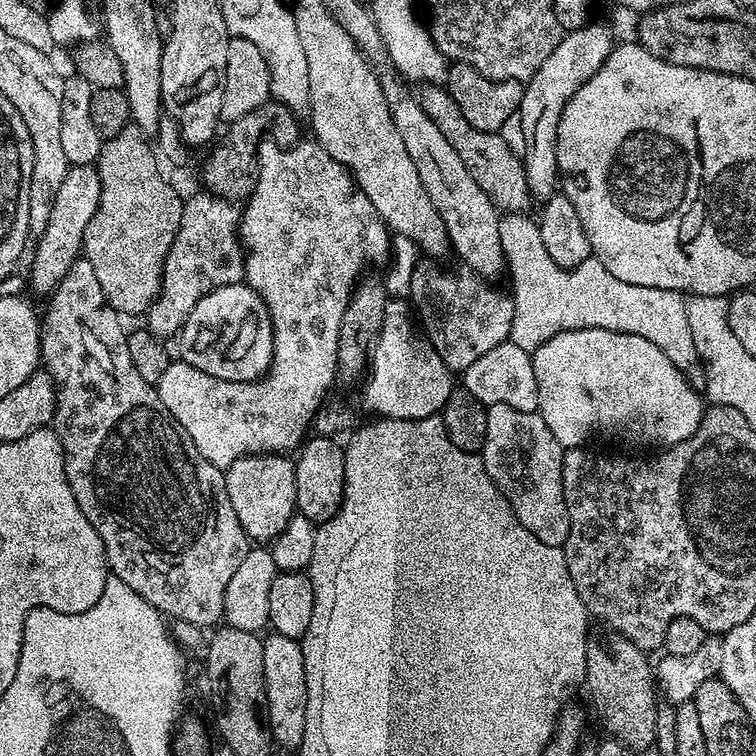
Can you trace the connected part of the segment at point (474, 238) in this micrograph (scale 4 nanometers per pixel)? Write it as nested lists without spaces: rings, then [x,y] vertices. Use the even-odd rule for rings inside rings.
[[[385,66],[376,72],[378,82],[382,86],[382,94],[386,94],[386,106],[390,106],[390,118],[394,118],[394,126],[398,130],[398,135],[402,137],[402,142],[406,145],[406,151],[410,153],[410,158],[414,161],[414,166],[418,166],[418,178],[422,178],[422,186],[426,186],[426,194],[430,194],[430,202],[434,202],[434,210],[442,218],[442,222],[448,231],[448,243],[451,251],[456,252],[460,260],[464,260],[463,267],[469,272],[475,272],[477,276],[485,278],[496,278],[499,272],[503,273],[506,268],[504,261],[504,251],[502,250],[502,238],[498,238],[498,226],[500,225],[501,213],[496,205],[490,202],[486,194],[482,194],[482,186],[470,178],[470,170],[458,158],[458,150],[450,146],[446,134],[434,126],[434,122],[422,110],[419,99],[415,95],[408,93],[409,85],[401,78],[401,75],[391,66]]]

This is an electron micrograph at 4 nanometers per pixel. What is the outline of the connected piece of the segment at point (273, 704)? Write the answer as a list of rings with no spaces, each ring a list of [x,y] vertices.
[[[272,632],[263,637],[262,666],[268,699],[268,725],[272,742],[277,749],[299,749],[302,733],[306,731],[306,666],[299,640],[286,638],[286,634]]]

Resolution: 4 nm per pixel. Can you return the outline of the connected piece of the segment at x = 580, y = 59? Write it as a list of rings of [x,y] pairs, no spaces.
[[[593,22],[573,32],[564,32],[558,46],[550,50],[546,62],[534,70],[534,74],[524,84],[524,93],[520,103],[522,133],[526,140],[526,148],[522,157],[526,170],[526,186],[533,201],[543,202],[557,195],[561,183],[558,166],[558,122],[562,118],[562,110],[566,110],[566,102],[598,74],[602,62],[611,54],[614,47],[612,32],[607,23]]]

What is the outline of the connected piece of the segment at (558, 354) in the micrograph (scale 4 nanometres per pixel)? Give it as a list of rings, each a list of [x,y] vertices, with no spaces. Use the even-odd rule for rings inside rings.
[[[601,328],[566,330],[542,342],[531,358],[534,378],[538,378],[540,387],[538,411],[563,449],[587,445],[595,432],[613,432],[624,440],[648,440],[652,436],[652,424],[656,424],[656,440],[660,446],[677,444],[698,430],[706,411],[705,397],[680,373],[678,366],[654,342],[646,342],[646,338],[634,334]]]

